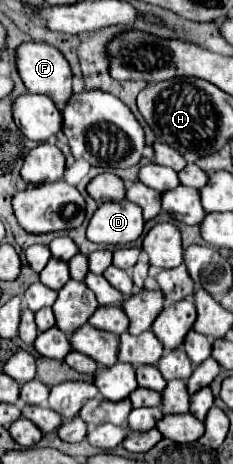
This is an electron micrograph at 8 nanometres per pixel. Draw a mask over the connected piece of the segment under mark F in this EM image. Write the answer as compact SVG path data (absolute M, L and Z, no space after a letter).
M25 42L17 48L17 68L31 94L49 96L57 108L71 98L73 74L65 56L49 44Z

